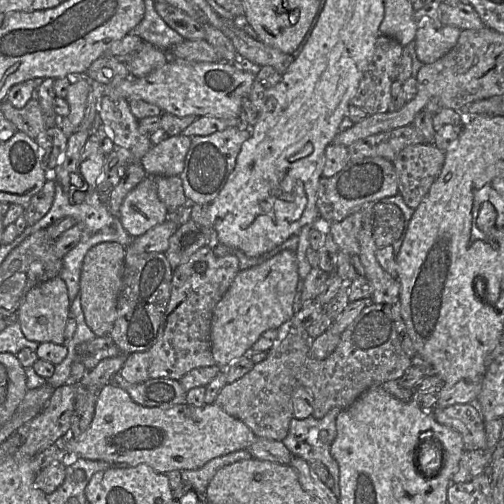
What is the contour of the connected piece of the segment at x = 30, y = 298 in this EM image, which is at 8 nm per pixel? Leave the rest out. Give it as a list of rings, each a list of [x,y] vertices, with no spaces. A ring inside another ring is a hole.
[[[55,277],[32,288],[17,312],[17,321],[20,323],[24,336],[28,340],[37,343],[64,344],[66,341],[65,326],[70,312],[70,303],[66,283],[60,277]]]

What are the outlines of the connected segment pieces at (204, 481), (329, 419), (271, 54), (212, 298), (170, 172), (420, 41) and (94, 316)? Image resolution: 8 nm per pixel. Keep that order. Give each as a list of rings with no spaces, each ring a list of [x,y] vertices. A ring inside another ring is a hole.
[[[247,450],[234,451],[210,460],[199,469],[181,470],[181,480],[182,482],[191,485],[197,494],[205,495],[210,480],[219,469],[226,465],[251,458],[252,455]]]
[[[333,408],[321,419],[316,419],[312,415],[305,419],[293,417],[288,435],[282,441],[293,456],[298,456],[309,463],[320,461],[326,466],[334,479],[334,487],[331,490],[338,499],[340,498],[339,465],[330,454],[330,445],[336,437],[336,417],[341,410],[342,408]]]
[[[233,21],[227,22],[227,27],[222,32],[230,39],[237,53],[260,67],[272,66],[281,75],[301,53],[308,38],[304,38],[293,54],[285,54],[274,49],[258,39],[252,38],[245,31],[237,28]]]
[[[208,246],[198,249],[186,263],[175,268],[169,303],[155,343],[144,352],[127,354],[119,371],[121,377],[132,384],[156,378],[180,380],[192,369],[215,365],[211,349],[213,310],[239,271],[237,256],[216,256]]]
[[[169,136],[142,157],[141,164],[147,176],[179,176],[191,145],[190,136]]]
[[[422,24],[418,26],[415,37],[415,50],[418,59],[423,64],[431,64],[446,55],[457,44],[461,29],[454,26],[441,25],[435,27],[431,24]]]
[[[102,242],[85,255],[80,276],[80,300],[85,320],[98,337],[110,336],[117,314],[126,247],[118,242]]]

